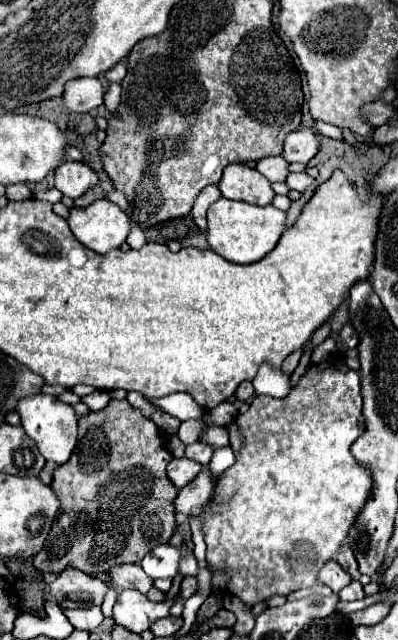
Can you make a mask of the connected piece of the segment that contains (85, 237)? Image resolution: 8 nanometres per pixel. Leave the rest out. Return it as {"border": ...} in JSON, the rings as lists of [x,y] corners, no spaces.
{"border":[[[98,199],[88,207],[70,209],[68,223],[74,237],[100,255],[118,249],[130,231],[128,215],[108,199]]]}

